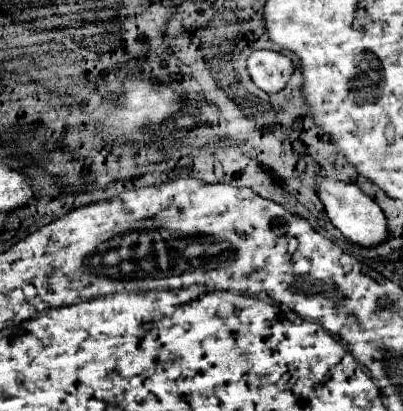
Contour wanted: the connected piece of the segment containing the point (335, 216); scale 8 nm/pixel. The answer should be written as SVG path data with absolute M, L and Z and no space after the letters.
M323 179L315 187L321 203L325 205L325 211L331 219L331 223L353 243L359 243L363 247L375 247L381 245L387 239L387 221L381 211L381 207L365 195L355 183L351 181L339 181L339 179Z

